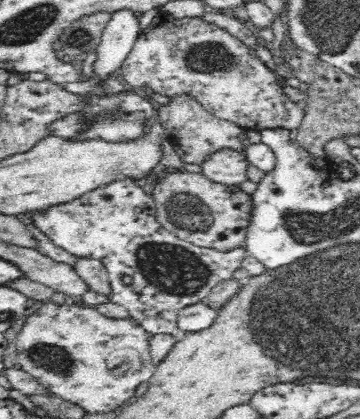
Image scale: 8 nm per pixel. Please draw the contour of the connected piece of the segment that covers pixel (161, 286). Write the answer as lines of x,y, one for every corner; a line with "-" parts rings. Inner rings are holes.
126,178
112,182
112,184
109,184
102,189
94,190
92,193
84,194
76,201
53,205
44,209
43,211
38,211
31,216
31,224
33,224
35,228
39,230
39,232
49,238
49,241
54,246
62,248
66,252
69,252
76,257
88,257
100,260
106,266
106,269
109,273
109,281
111,282
111,293
108,296
109,300
112,303
126,307
126,309
130,311
131,318
138,320
138,323
144,327
144,330
152,332
153,334
170,334
178,338
183,334
182,330
180,330
180,327
178,326
178,316
181,310
188,306
202,302
203,299
208,297
210,291
215,286
218,286
220,282
232,279
234,272
241,268
243,261
250,254
248,254
248,251
244,245
238,245
237,247
232,247
230,250
223,251
214,249
214,247
199,247
195,244
192,244
191,242
182,241
174,233
164,229
157,222
155,219
155,206
156,203
154,203
154,199
152,199
152,194
146,193
140,185
135,183
134,180

